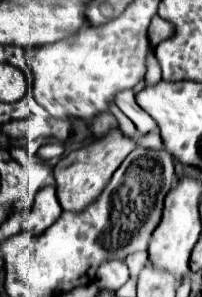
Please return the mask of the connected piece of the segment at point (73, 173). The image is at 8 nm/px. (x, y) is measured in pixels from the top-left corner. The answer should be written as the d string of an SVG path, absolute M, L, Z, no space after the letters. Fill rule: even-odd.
M120 128L108 130L102 138L96 138L94 142L70 152L54 166L54 180L56 180L56 192L58 200L64 210L80 212L88 206L88 202L94 202L98 198L100 190L108 184L108 178L114 174L114 170L120 166L120 162L136 148L136 142L120 132Z

